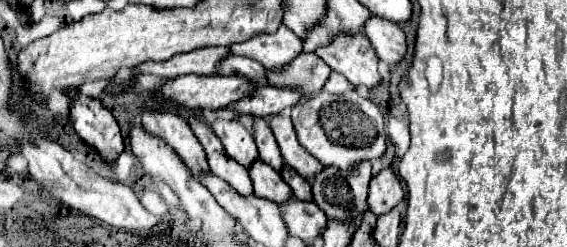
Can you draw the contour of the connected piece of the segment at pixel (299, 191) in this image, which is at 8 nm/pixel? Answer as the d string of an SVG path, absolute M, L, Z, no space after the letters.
M284 165L284 169L282 169L282 173L280 173L280 175L282 175L282 179L290 185L290 189L292 189L294 197L304 199L304 201L312 199L312 187L310 187L310 183L308 183L306 179L302 179L296 171L292 171L292 167Z

